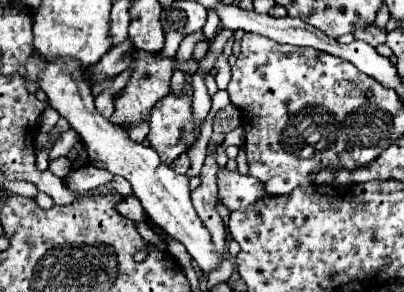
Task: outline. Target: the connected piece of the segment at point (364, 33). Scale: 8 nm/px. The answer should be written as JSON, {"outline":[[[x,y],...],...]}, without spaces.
{"outline":[[[366,25],[366,29],[358,29],[354,35],[356,35],[356,39],[362,39],[362,41],[370,43],[372,47],[376,47],[378,43],[386,41],[386,31],[376,29],[376,25],[370,25],[370,27]]]}

